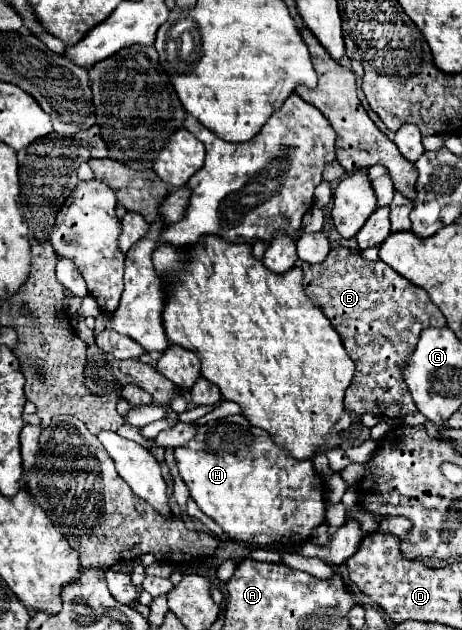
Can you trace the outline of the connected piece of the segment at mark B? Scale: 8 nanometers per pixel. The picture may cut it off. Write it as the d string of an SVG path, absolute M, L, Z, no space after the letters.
M332 248L332 252L326 256L324 262L320 264L302 264L304 270L304 288L306 296L314 306L318 306L336 332L342 338L342 344L348 352L348 356L356 364L356 372L352 378L352 384L346 390L346 400L344 406L350 414L362 416L362 414L374 414L378 418L406 418L408 414L416 412L416 404L408 392L408 386L404 382L404 366L408 364L414 346L418 342L418 336L424 328L428 326L446 326L446 320L442 312L430 302L428 292L424 288L418 288L404 276L400 276L396 270L392 270L388 264L382 260L370 262L360 256L358 250L350 248Z

